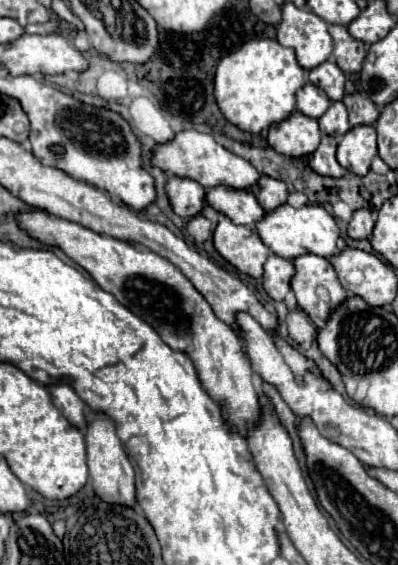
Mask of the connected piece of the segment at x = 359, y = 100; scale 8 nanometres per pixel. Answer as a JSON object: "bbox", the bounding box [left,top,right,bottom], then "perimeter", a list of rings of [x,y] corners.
{"bbox":[342,93,380,127],"perimeter":[[[360,93],[346,95],[346,97],[342,99],[342,103],[344,103],[346,109],[348,109],[350,125],[352,125],[352,127],[372,125],[372,123],[378,119],[378,115],[380,115],[378,107],[376,107],[368,97],[364,97],[364,95],[360,95]]]}

